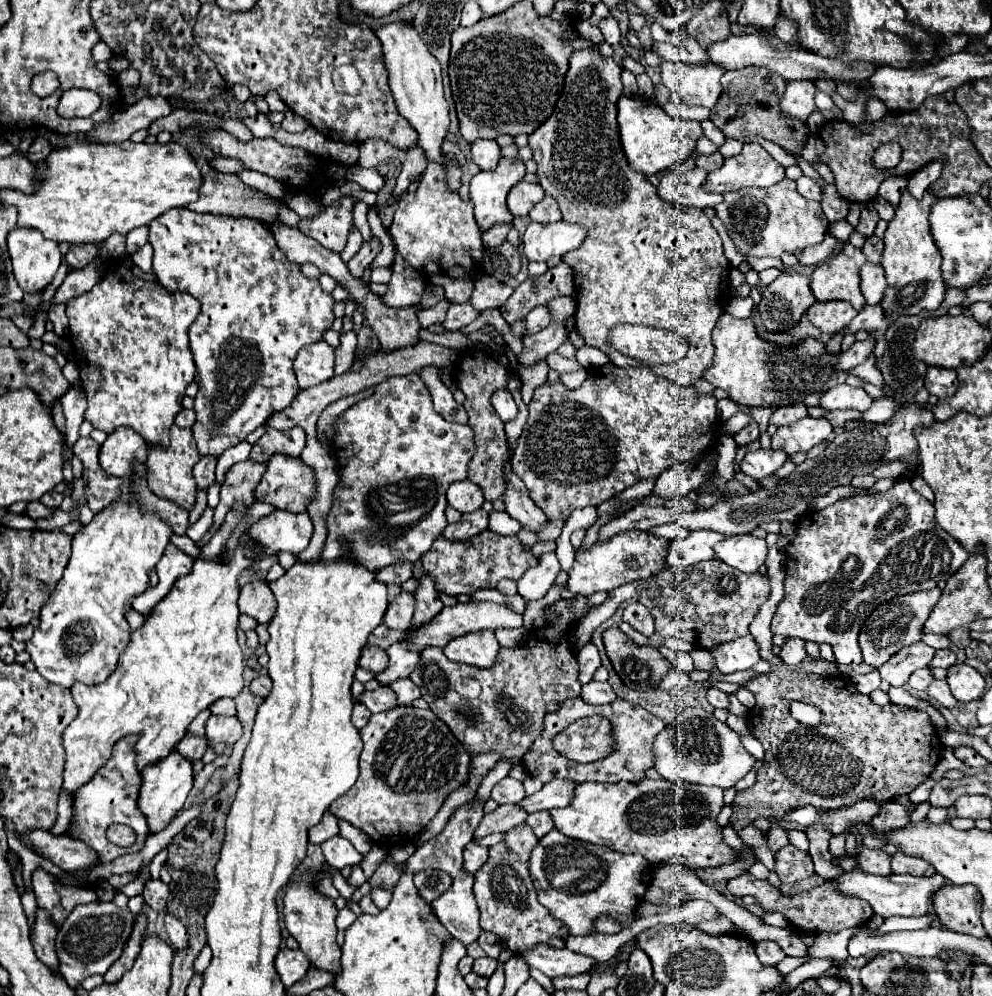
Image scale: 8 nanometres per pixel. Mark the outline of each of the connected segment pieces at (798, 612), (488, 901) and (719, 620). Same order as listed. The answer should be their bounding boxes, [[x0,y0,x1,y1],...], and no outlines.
[[772,479,968,663],[474,823,568,953],[638,559,770,649]]

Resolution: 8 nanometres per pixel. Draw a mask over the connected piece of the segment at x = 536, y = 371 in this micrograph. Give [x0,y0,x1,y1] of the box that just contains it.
[520,361,548,403]

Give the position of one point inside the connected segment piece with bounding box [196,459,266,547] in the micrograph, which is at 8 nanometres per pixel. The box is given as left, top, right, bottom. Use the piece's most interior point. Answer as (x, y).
(241, 480)

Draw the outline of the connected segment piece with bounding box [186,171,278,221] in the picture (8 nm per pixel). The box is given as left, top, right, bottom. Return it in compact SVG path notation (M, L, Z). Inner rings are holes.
M218 171L202 173L202 187L198 189L198 201L190 203L190 207L186 209L198 213L214 213L214 215L250 215L254 219L264 219L264 221L272 221L278 217L278 205L270 197L262 195L252 187L246 187L236 175L224 175Z

